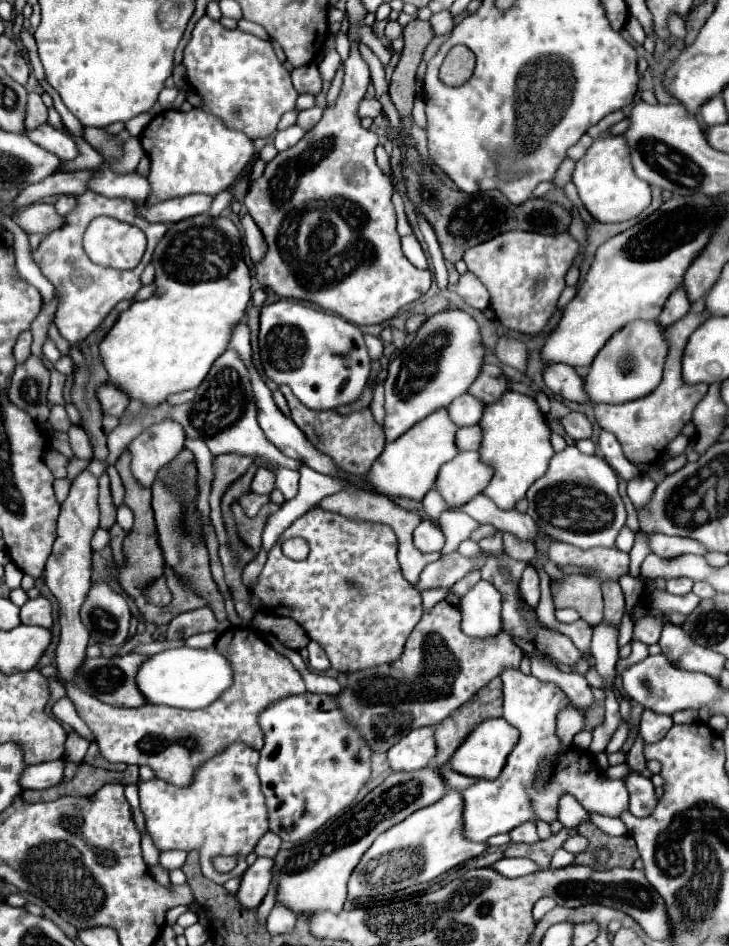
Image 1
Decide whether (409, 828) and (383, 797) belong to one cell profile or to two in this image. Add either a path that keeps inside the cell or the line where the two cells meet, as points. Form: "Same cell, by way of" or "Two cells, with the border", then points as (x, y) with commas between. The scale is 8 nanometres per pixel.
Two cells, with the border (362, 857), (383, 832), (396, 826), (399, 822), (403, 822), (413, 812), (434, 804), (447, 794), (448, 789)

